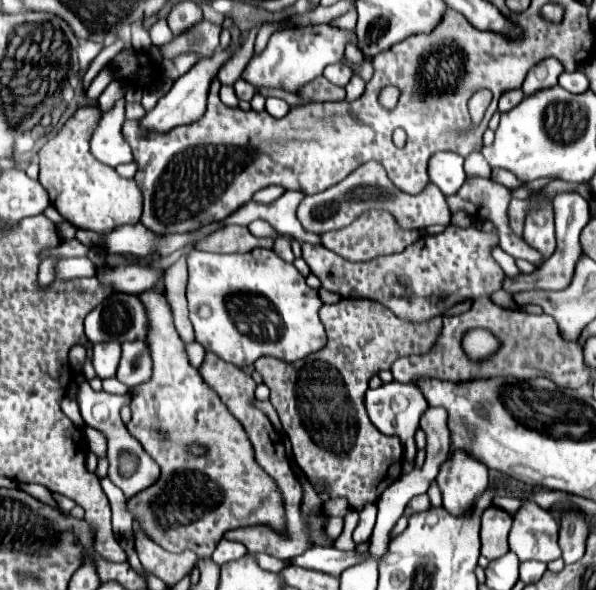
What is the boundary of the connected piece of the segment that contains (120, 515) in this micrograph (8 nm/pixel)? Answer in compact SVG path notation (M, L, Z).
M108 479L102 481L102 489L104 489L104 493L106 493L106 497L110 499L110 505L112 505L114 537L118 539L122 549L126 551L128 563L130 563L130 557L134 557L134 561L138 561L138 555L134 551L134 541L132 541L132 515L130 515L130 511L126 507L126 497Z

